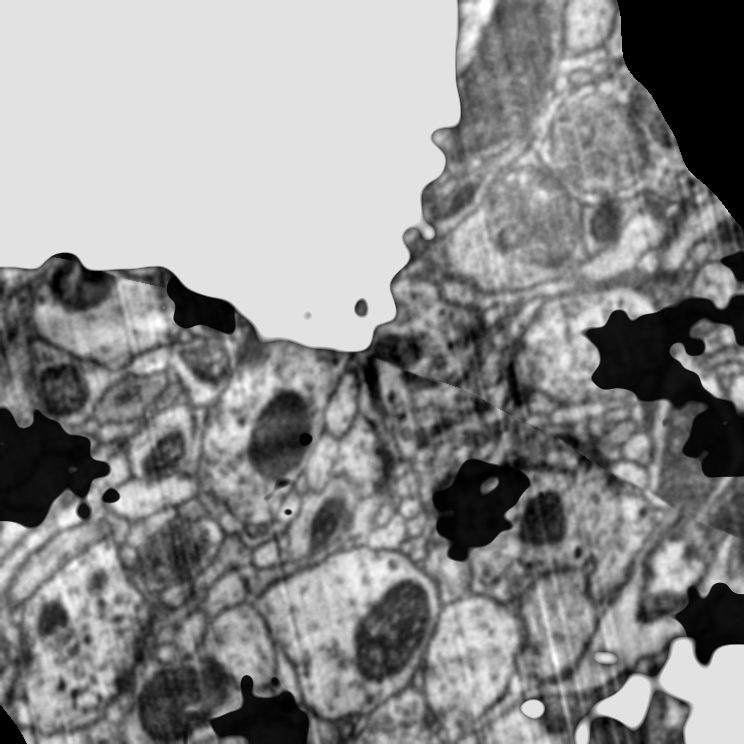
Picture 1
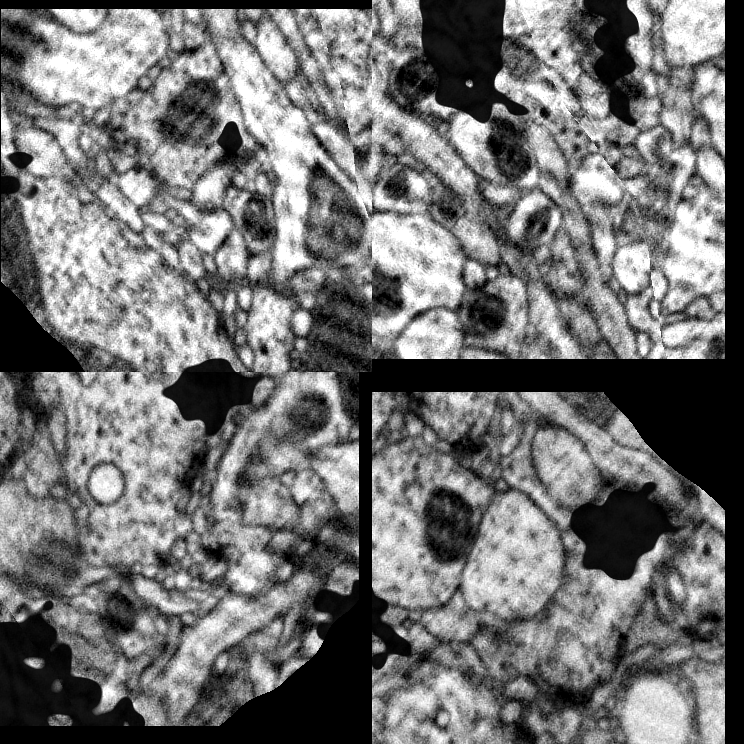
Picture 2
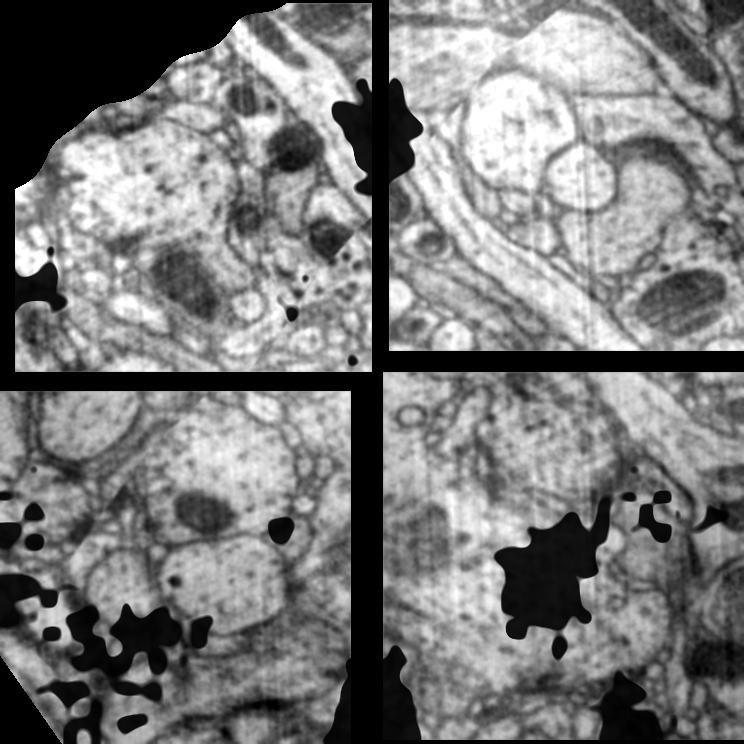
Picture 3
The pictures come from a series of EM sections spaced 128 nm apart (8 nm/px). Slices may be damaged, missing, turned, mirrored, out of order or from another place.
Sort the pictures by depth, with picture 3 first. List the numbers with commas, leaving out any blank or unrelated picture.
3, 2, 1

